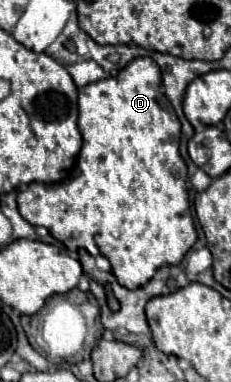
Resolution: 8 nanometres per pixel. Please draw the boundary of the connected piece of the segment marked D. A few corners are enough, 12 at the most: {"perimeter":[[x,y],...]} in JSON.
{"perimeter":[[137,57],[81,87],[79,173],[19,213],[127,289],[197,241],[181,123]]}

